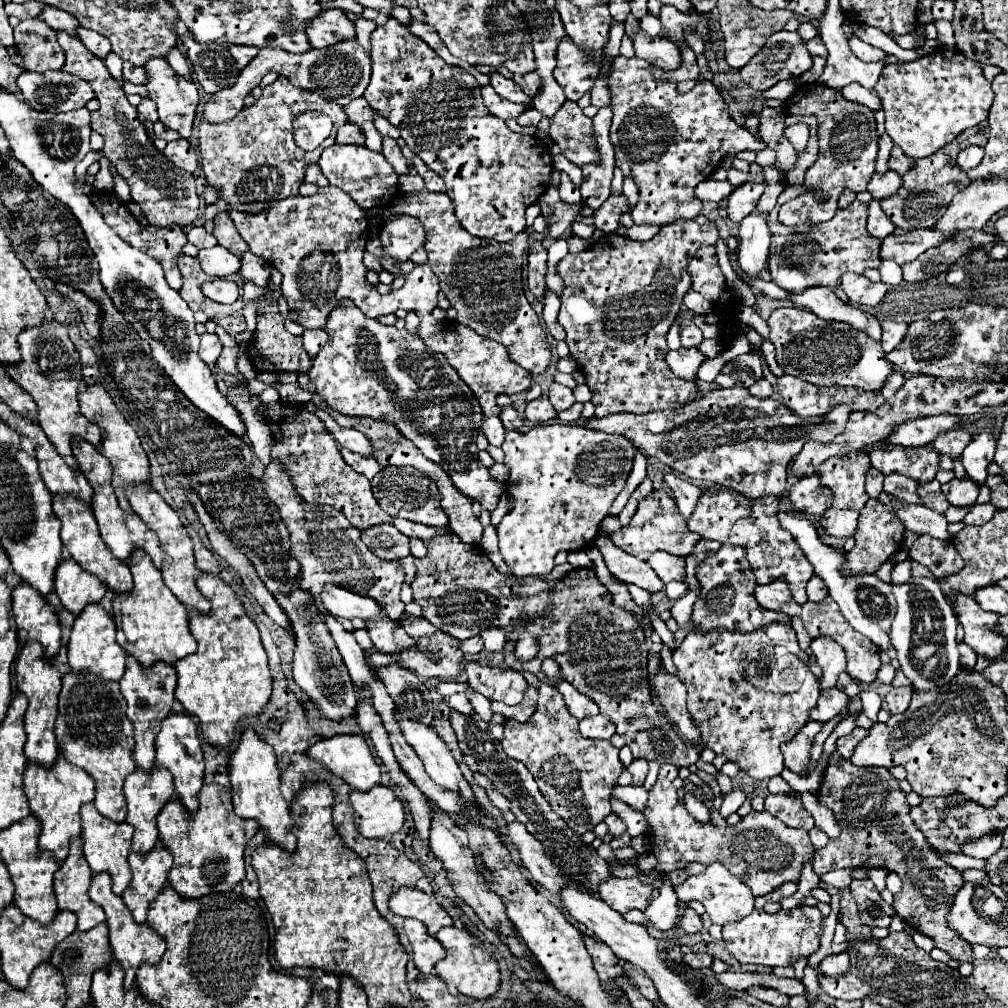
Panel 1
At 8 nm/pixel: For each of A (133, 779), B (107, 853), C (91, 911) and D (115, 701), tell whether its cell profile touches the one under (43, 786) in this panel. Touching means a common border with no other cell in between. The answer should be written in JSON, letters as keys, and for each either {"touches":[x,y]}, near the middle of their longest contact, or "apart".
{"A":"apart","B":{"touches":[80,815]},"C":{"touches":[69,847]},"D":{"touches":[83,770]}}

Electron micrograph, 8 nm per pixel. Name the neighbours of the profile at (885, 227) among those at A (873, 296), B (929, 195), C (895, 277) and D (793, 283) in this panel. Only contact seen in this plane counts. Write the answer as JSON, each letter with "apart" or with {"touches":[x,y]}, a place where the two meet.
{"A":"apart","B":{"touches":[886,215]},"C":"apart","D":{"touches":[866,225]}}

